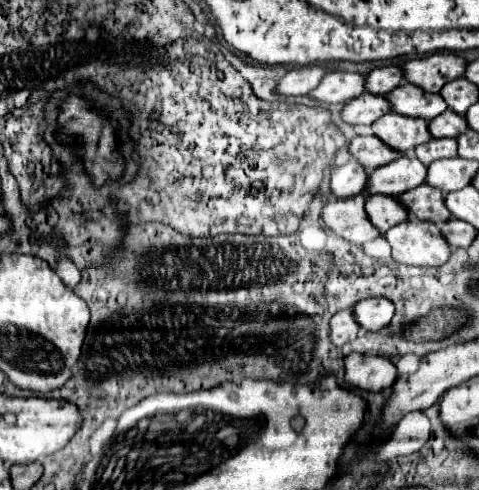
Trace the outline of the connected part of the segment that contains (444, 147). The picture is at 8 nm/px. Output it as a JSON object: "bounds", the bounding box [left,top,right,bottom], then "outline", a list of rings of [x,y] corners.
{"bounds":[415,138,457,166],"outline":[[[455,138],[431,140],[429,144],[417,146],[415,154],[425,166],[429,166],[431,162],[435,162],[439,158],[455,158],[457,156],[457,140]]]}

